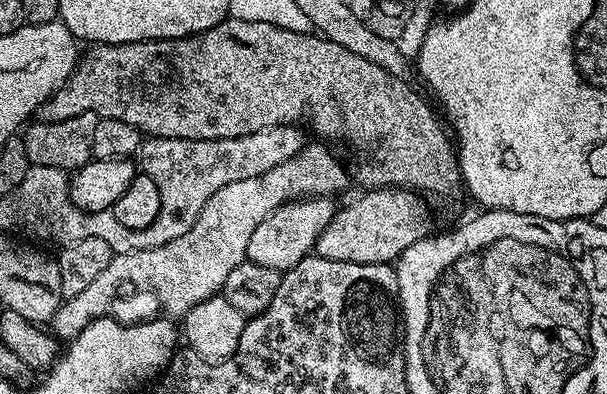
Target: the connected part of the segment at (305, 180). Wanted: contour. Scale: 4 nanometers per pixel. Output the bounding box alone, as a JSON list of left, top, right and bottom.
[51,142,351,342]

